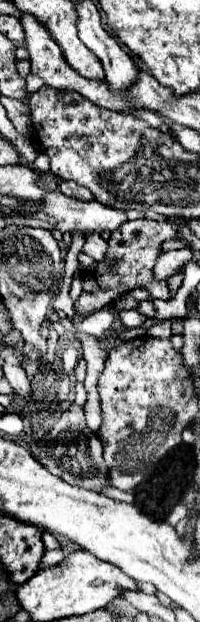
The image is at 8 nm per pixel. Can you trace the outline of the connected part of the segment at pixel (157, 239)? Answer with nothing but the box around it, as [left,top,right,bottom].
[74,220,182,316]

